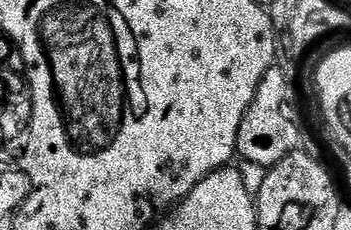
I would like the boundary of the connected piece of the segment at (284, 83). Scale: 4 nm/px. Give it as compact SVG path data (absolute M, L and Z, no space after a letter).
M275 68L260 80L260 88L256 88L256 96L252 96L252 104L248 112L244 112L244 120L240 120L239 159L243 158L254 166L269 168L284 160L284 156L288 156L293 150L299 149L303 134L298 127L298 94L294 91L289 76L291 75L285 69Z

